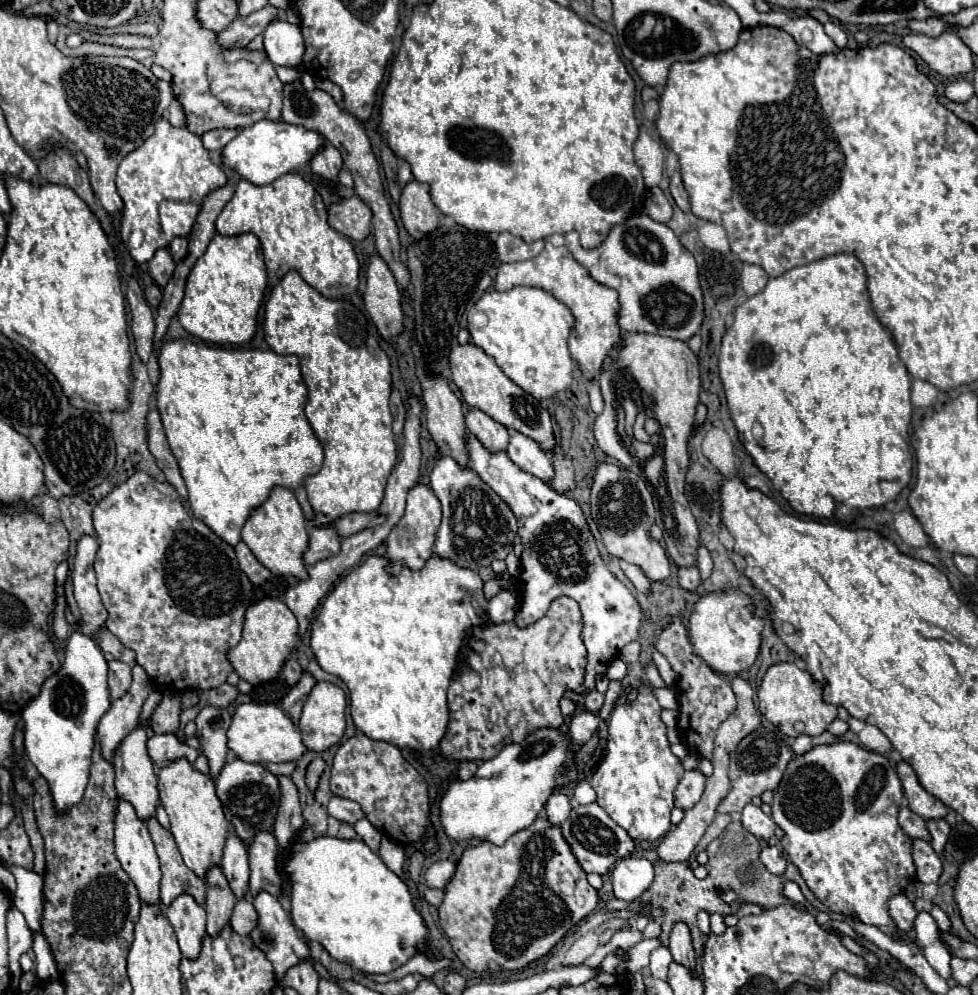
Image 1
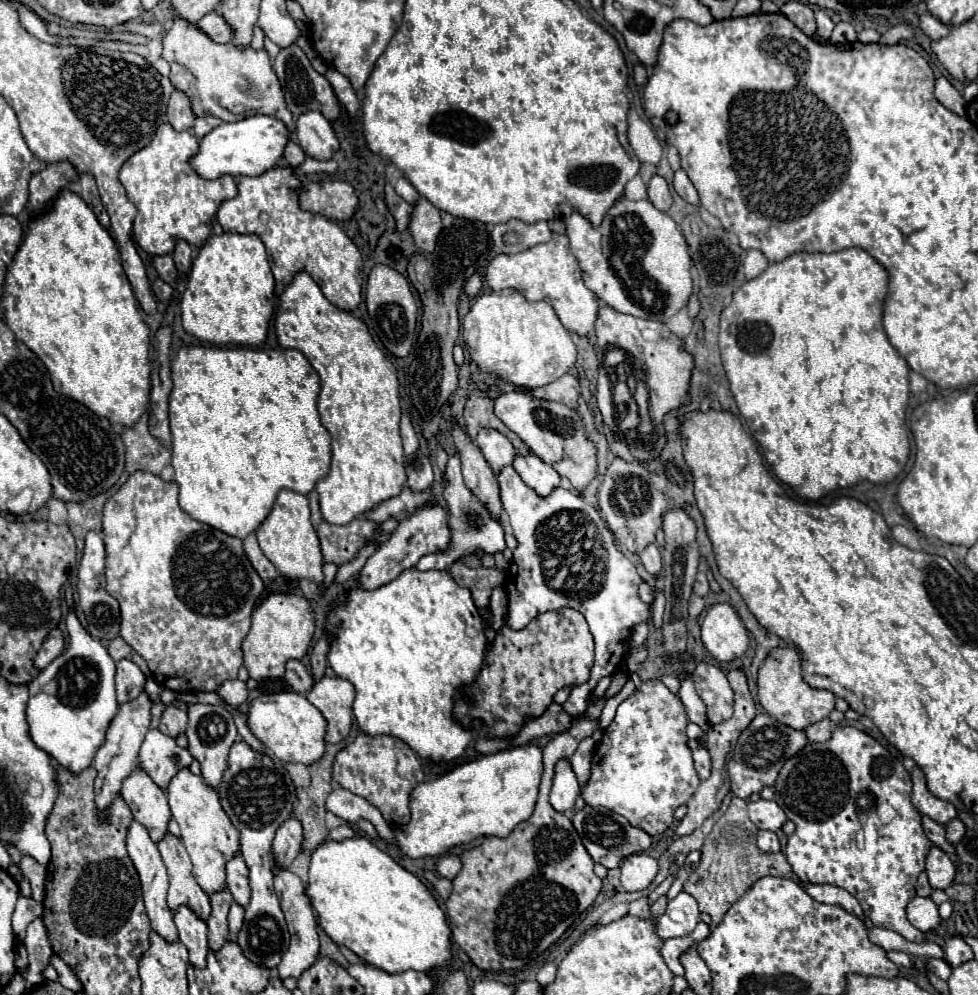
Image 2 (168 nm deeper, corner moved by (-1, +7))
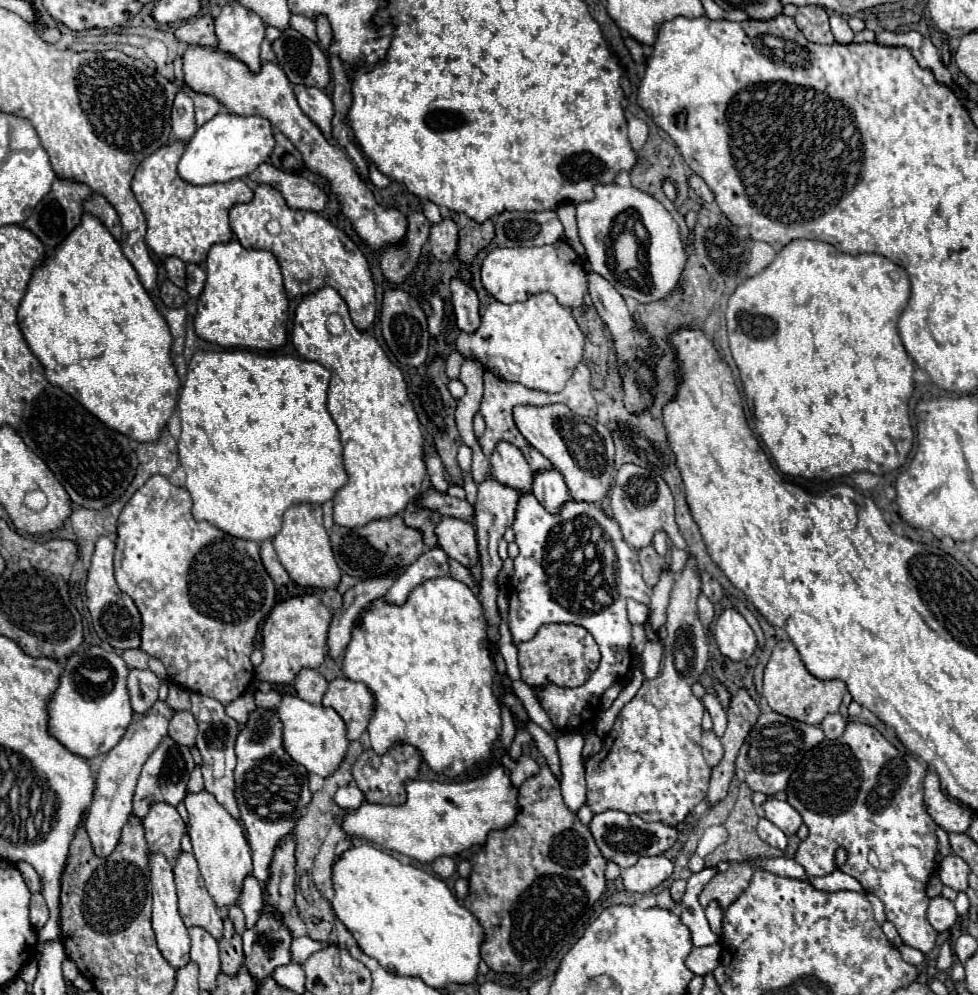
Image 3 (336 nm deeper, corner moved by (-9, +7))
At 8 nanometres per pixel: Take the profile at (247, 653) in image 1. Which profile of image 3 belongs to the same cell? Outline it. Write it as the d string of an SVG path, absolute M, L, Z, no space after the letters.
M315 594L289 598L277 604L263 624L263 656L265 660L255 670L257 680L271 684L289 684L301 668L319 668L327 654L327 630L331 610Z

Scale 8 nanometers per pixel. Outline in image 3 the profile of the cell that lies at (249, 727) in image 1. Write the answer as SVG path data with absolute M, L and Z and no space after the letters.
M291 694L283 696L277 712L283 722L283 746L291 754L291 758L303 764L311 774L319 774L323 778L333 774L337 766L343 762L349 748L347 728L343 718L333 708L315 706Z

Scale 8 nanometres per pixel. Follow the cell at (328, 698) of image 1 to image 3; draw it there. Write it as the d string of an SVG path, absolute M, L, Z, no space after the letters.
M337 678L327 686L323 706L331 706L343 718L349 740L359 740L373 716L375 696L363 682Z

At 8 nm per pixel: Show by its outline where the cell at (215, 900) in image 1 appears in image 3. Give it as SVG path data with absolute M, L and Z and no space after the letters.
M225 918L225 932L223 932L223 940L219 942L219 950L221 950L223 974L229 974L229 976L237 974L237 970L245 962L245 952L241 946L241 936L233 930L233 924L229 918Z

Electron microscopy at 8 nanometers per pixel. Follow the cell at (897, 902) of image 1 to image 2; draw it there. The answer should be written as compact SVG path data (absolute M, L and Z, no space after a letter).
M921 896L911 898L911 902L907 904L907 920L921 932L933 930L941 922L937 914L937 906L929 898L921 898Z

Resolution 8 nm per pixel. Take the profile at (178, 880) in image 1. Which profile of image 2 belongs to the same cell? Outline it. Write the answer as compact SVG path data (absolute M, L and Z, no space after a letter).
M167 832L159 840L157 846L159 846L163 862L167 866L167 874L169 874L167 906L171 910L175 910L181 904L191 906L197 916L207 920L211 914L209 896L201 890L201 886L197 884L197 880L193 876L191 858L189 858L185 846L181 844L181 840L177 836L173 836L171 832Z

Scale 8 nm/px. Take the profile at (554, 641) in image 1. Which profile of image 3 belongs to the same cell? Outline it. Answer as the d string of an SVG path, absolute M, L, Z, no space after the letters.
M545 624L531 640L521 642L517 648L519 648L521 678L529 686L537 688L551 682L567 688L581 686L597 670L601 658L595 638L585 628L575 624Z

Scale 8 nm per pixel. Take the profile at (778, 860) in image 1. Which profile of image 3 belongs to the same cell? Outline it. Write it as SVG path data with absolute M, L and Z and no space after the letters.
M761 818L759 824L757 824L757 834L761 836L761 840L765 840L767 844L779 848L779 850L785 850L787 846L787 836L783 834L783 830L779 830L773 822L769 822L767 818Z

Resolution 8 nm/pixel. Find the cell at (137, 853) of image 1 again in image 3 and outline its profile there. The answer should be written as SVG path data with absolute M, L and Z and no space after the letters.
M151 854L149 856L149 866L151 866L151 888L152 888L152 912L151 926L157 938L157 948L161 950L163 958L179 970L189 962L189 934L187 928L177 912L177 894L175 894L175 882L173 882L173 868L171 864L161 856L161 854Z

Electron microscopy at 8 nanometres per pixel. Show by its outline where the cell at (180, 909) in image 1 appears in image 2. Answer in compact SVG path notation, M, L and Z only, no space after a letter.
M179 906L173 912L173 918L179 930L179 940L189 950L189 962L195 968L205 968L205 956L209 952L205 920L201 920L189 906Z

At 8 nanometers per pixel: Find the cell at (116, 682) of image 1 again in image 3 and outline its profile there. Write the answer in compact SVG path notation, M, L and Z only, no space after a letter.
M129 670L127 690L131 696L131 706L137 714L147 712L155 704L159 684L159 678L151 670Z

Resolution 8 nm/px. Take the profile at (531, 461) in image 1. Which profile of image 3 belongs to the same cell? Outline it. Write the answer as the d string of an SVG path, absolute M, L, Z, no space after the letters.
M547 470L535 474L533 496L545 510L557 514L557 510L569 500L569 490L563 476L557 470Z

